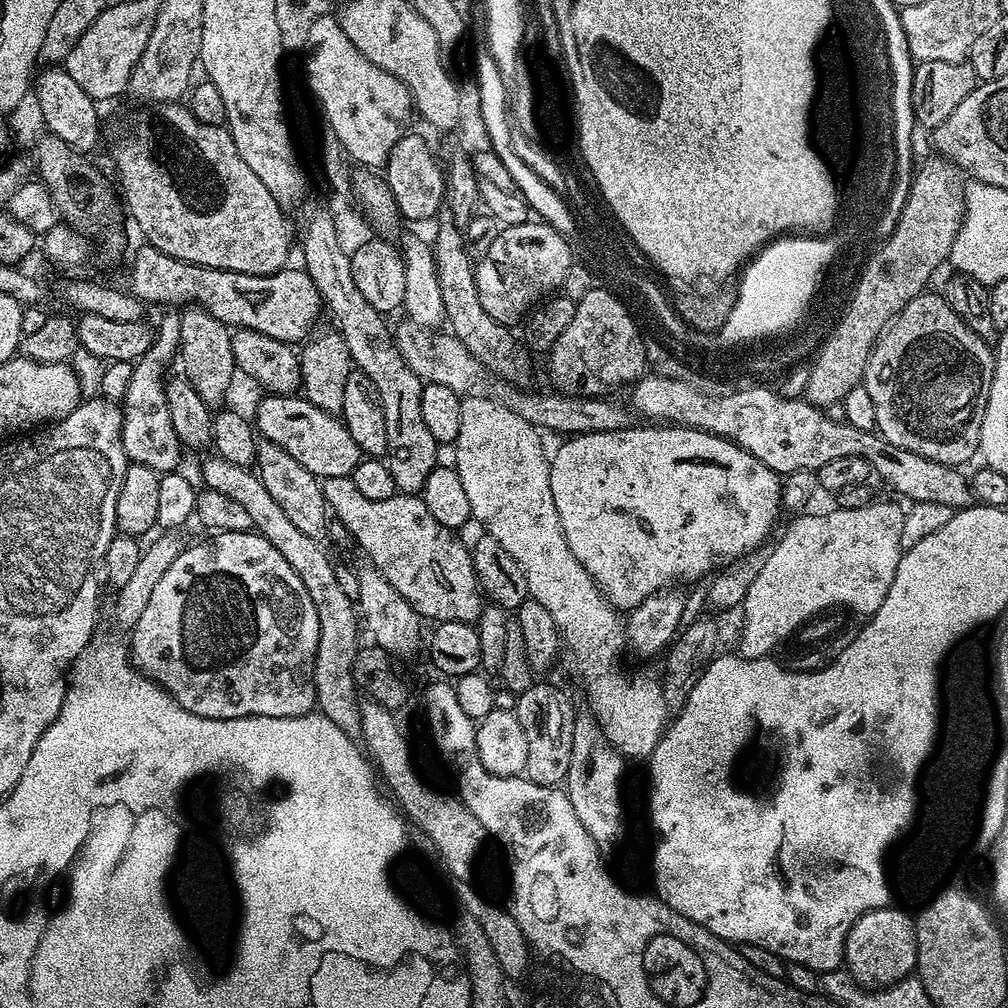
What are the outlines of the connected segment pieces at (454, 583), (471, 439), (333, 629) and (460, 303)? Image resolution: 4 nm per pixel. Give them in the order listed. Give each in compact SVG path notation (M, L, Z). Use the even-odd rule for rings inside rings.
M325 476L322 480L322 487L331 515L345 524L348 535L353 541L355 541L355 539L368 540L369 557L367 556L367 559L370 561L371 565L375 568L379 568L386 580L390 582L390 584L394 586L394 588L398 590L398 592L402 594L412 606L414 606L416 612L419 613L423 619L428 620L428 618L430 618L432 619L432 622L435 623L440 623L443 620L466 621L468 623L475 623L477 621L483 610L484 600L481 589L476 580L476 572L473 569L471 549L467 543L464 544L462 542L459 537L460 534L455 531L455 529L443 526L442 522L439 522L438 519L430 514L430 510L427 510L424 500L419 495L400 492L397 493L394 498L383 499L382 502L374 502L370 498L365 498L363 494L358 494L358 490L354 486L351 476Z
M468 394L460 401L462 426L458 426L456 473L462 478L462 486L470 498L472 520L480 523L485 533L494 537L522 566L522 574L528 583L528 595L550 612L562 641L563 659L568 659L568 668L584 676L588 683L588 704L595 723L600 725L608 743L625 758L631 756L651 757L656 743L666 731L670 709L664 700L664 689L659 679L636 676L631 680L620 673L616 659L626 648L626 628L622 616L609 604L592 580L592 575L570 554L570 546L564 537L562 522L554 506L550 490L550 456L540 445L541 433L526 418L518 418L514 410L502 406L491 395Z
M215 454L200 468L203 487L218 490L218 494L226 494L226 498L234 498L241 506L246 506L250 513L252 526L261 536L265 536L290 562L294 574L302 578L302 586L306 586L306 594L310 594L310 602L314 602L314 611L318 613L318 650L314 666L314 686L316 687L316 708L323 715L333 720L339 728L356 730L360 726L361 697L356 697L358 687L352 667L358 645L361 643L362 628L358 623L358 609L354 600L346 597L338 578L334 574L336 564L324 553L325 545L321 541L310 538L286 518L285 512L270 498L266 486L262 486L259 475L252 468L234 466L234 462L226 462L226 458Z
M443 206L439 209L439 211L436 214L436 219L438 220L438 234L436 235L436 240L434 241L432 247L434 251L434 260L437 268L437 274L439 278L439 286L442 290L442 299L444 300L444 308L445 308L445 314L446 314L446 324L447 327L450 329L451 335L457 336L458 339L462 342L462 346L466 346L466 350L470 350L470 354L480 365L482 365L485 370L487 370L489 373L492 372L497 372L498 375L497 377L503 378L505 381L512 382L515 381L515 376L519 374L520 372L520 348L521 345L518 343L516 345L516 340L514 337L512 337L512 331L513 329L509 327L509 325L506 324L499 324L498 321L496 321L494 318L490 318L488 314L486 314L486 310L482 310L482 304L481 304L481 298L480 295L477 292L477 286L476 286L476 280L475 280L475 273L474 273L474 268L472 265L472 260L468 258L468 254L466 250L468 250L465 237L463 234L463 231L461 230L461 227L454 222L453 218L453 212L447 207Z

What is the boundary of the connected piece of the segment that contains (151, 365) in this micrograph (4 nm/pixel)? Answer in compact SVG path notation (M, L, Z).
M164 320L158 324L158 335L151 346L135 361L130 374L130 386L122 401L122 446L131 463L150 466L150 470L167 474L177 471L180 464L182 443L170 422L170 406L166 402L166 375L164 371L175 361L180 347L179 323Z

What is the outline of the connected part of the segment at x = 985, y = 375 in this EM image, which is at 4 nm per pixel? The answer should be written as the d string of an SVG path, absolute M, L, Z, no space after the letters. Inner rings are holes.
M925 290L919 296L914 297L909 304L902 309L891 324L889 324L875 344L869 350L868 361L865 364L863 385L870 390L870 399L874 402L874 418L876 419L875 431L883 436L886 442L898 446L902 450L910 450L914 454L922 454L922 458L930 458L934 462L942 462L953 466L964 466L964 463L980 451L980 431L982 430L982 418L986 410L986 402L990 394L990 382L992 371L996 365L993 349L986 341L964 321L959 314L950 307L943 295L932 293L932 290Z

